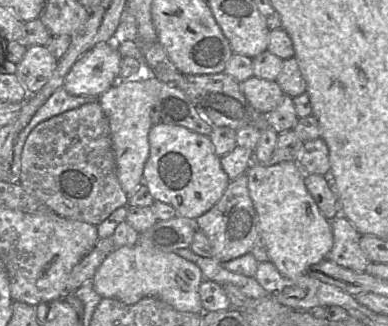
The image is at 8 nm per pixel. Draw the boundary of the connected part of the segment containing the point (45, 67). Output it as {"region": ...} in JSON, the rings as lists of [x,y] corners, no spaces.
{"region":[[[46,46],[27,47],[22,61],[16,65],[16,75],[29,94],[39,91],[51,78],[58,60]]]}

